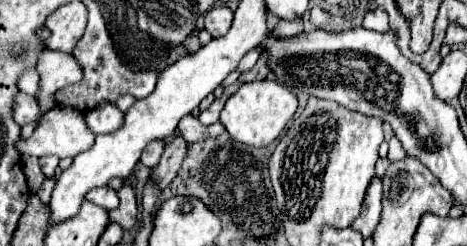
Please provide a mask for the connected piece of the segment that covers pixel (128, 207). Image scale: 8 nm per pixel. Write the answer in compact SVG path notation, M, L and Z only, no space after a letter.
M124 179L124 185L118 189L118 199L120 199L120 205L116 209L108 211L108 217L112 217L112 221L122 225L124 229L136 227L138 209L136 209L136 199L134 199L134 189L132 189L130 179Z

